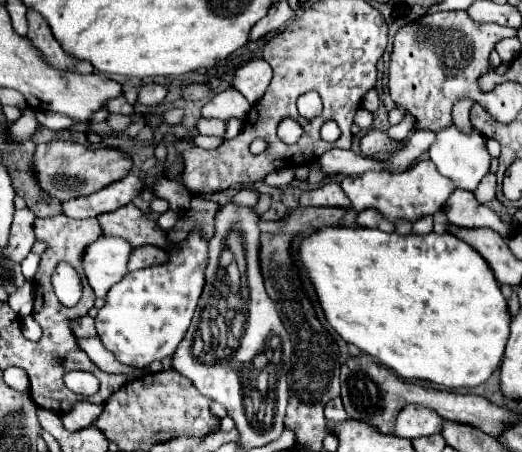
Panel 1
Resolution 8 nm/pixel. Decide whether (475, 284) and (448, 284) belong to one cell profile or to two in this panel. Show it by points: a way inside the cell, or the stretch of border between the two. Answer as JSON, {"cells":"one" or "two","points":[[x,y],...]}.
{"cells":"one","points":[[462,283]]}

